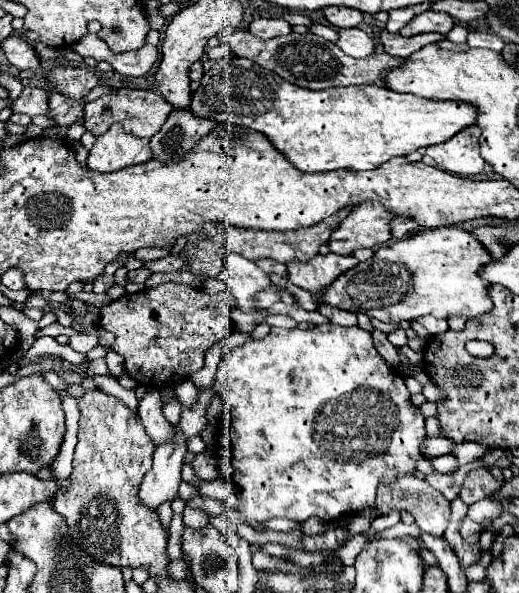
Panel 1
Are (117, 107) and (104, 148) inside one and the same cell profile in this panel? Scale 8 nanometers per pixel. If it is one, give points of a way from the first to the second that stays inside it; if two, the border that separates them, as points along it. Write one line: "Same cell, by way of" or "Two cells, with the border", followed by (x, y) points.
Two cells, with the border (97, 137), (107, 132), (112, 124), (118, 123), (123, 126), (123, 129), (128, 134), (138, 138), (149, 139)

